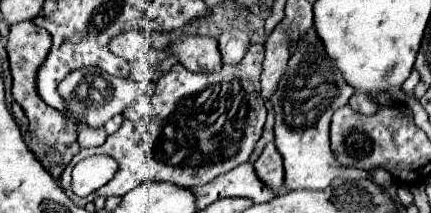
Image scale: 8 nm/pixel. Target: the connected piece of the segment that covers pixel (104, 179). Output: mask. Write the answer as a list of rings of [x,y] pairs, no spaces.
[[[92,155],[78,161],[72,169],[72,191],[78,197],[88,197],[98,187],[106,185],[114,177],[118,163],[108,155]]]

